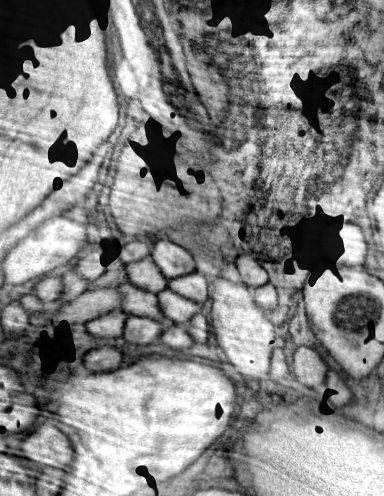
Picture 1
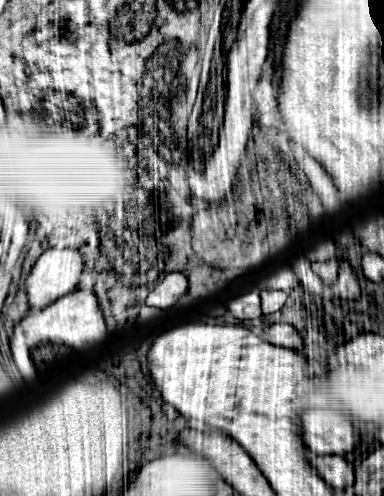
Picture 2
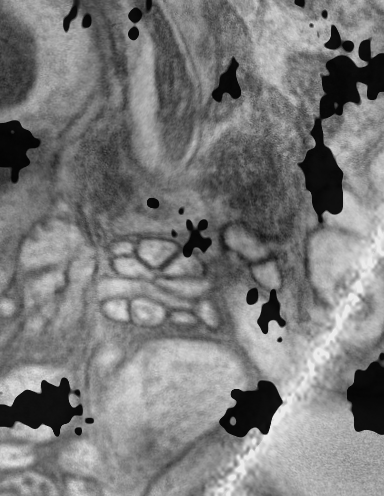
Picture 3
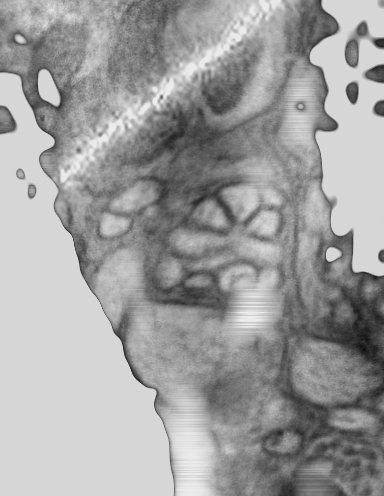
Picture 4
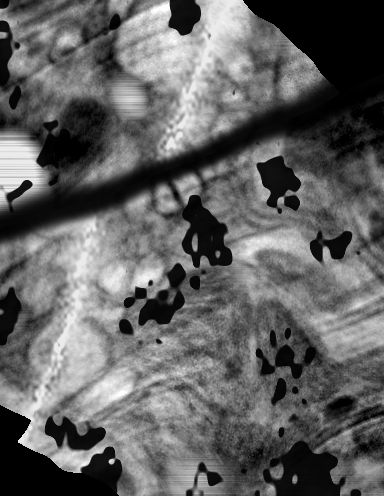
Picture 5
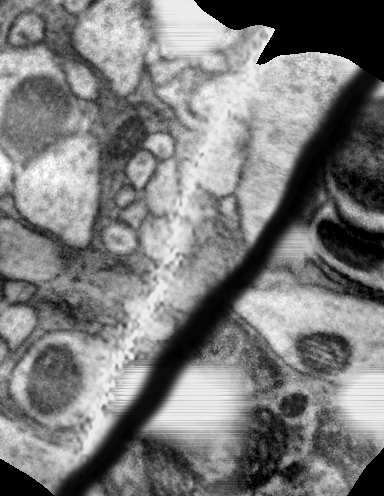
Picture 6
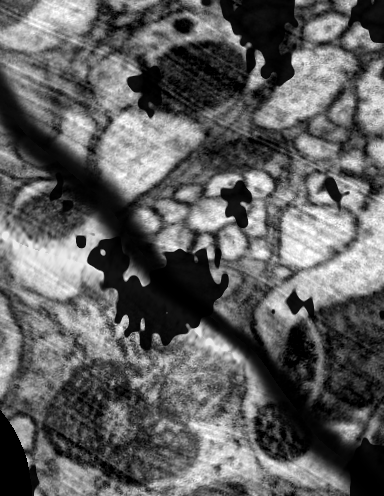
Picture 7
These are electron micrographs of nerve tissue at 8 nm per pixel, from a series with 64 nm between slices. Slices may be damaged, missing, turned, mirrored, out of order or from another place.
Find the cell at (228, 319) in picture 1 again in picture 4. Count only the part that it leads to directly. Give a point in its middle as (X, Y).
(108, 297)

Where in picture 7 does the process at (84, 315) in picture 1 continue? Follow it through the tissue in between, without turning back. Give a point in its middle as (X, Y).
(208, 214)

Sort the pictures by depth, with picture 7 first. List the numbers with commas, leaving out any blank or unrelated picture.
7, 6, 5, 4, 3, 2, 1

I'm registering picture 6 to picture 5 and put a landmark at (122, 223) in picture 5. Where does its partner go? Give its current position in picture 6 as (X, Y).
(141, 257)

